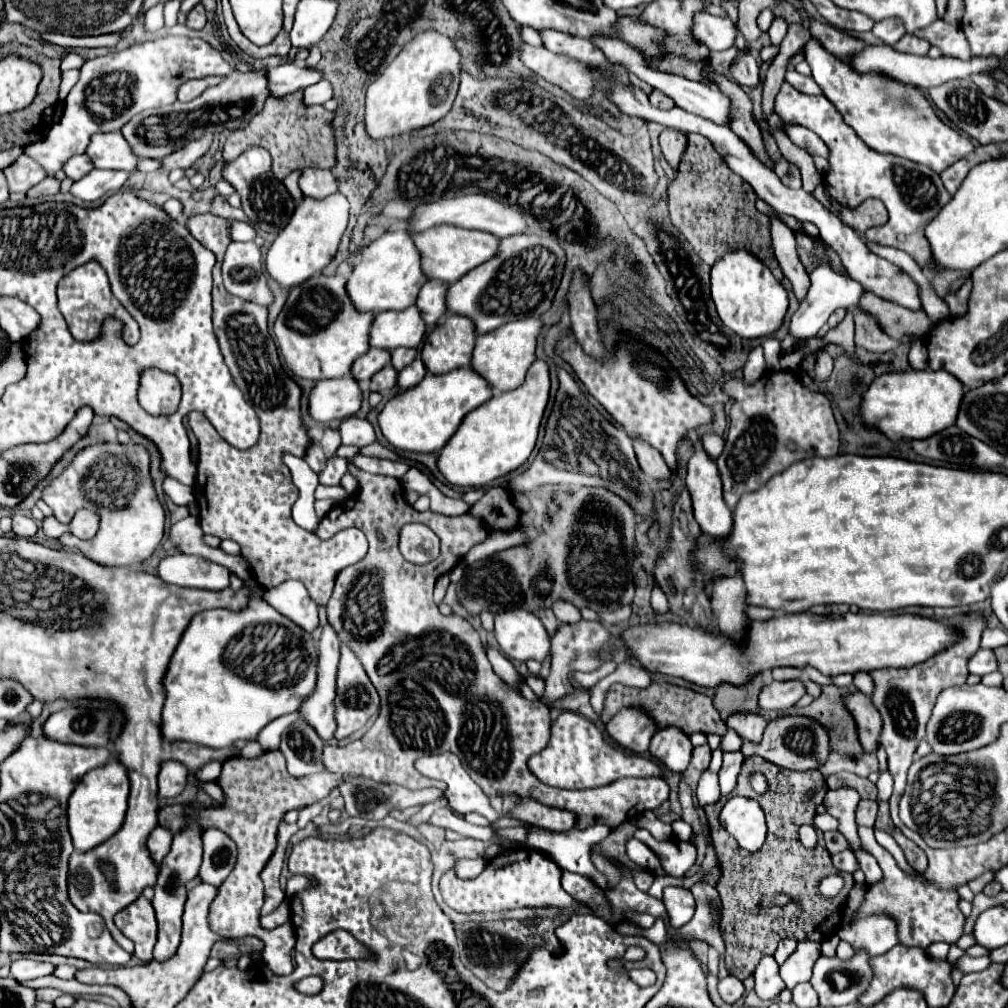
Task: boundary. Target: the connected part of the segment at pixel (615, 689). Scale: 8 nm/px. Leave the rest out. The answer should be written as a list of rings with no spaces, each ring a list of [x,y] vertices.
[[[613,683],[609,687],[607,699],[605,699],[605,711],[603,711],[603,723],[607,723],[613,715],[617,715],[621,709],[625,707],[639,707],[641,711],[645,711],[659,729],[663,727],[679,727],[683,733],[691,735],[691,733],[715,733],[715,735],[725,735],[727,725],[725,721],[721,721],[717,709],[713,707],[711,699],[703,693],[697,693],[689,687],[679,687],[679,685],[671,685],[671,683],[651,683],[645,689],[635,689],[635,687],[627,687],[621,683]]]

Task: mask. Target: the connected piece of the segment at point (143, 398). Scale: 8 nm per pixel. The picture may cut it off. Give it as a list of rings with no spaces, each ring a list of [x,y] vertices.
[[[145,369],[139,377],[139,403],[151,415],[169,415],[175,411],[179,389],[175,375],[161,369]]]

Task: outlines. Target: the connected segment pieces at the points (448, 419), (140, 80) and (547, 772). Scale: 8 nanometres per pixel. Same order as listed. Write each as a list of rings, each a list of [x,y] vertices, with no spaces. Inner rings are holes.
[[[471,367],[467,369],[457,369],[451,371],[449,375],[425,375],[425,379],[417,385],[411,387],[409,391],[403,391],[399,395],[395,395],[393,399],[389,399],[383,407],[383,411],[379,413],[379,427],[383,437],[395,447],[395,449],[403,449],[403,451],[417,451],[417,453],[437,453],[439,449],[443,449],[443,445],[451,439],[451,435],[457,431],[459,423],[463,421],[463,417],[473,411],[477,405],[483,405],[485,401],[491,399],[491,389],[485,383],[485,379],[481,379]]]
[[[137,23],[120,41],[121,44],[132,44],[129,48],[112,49],[104,56],[85,60],[79,81],[65,99],[61,123],[53,125],[43,141],[25,147],[25,155],[41,163],[47,177],[53,177],[65,159],[85,153],[91,133],[117,131],[137,113],[173,103],[177,83],[231,73],[231,65],[223,61],[219,51],[203,39],[189,39],[186,25],[178,23],[177,28],[169,28],[165,33],[145,41],[141,41],[137,31],[133,31],[135,25]]]
[[[561,713],[559,719],[553,721],[551,741],[541,753],[531,757],[530,771],[544,784],[567,790],[575,790],[575,786],[579,789],[601,787],[621,777],[661,775],[661,767],[655,761],[617,747],[605,739],[603,731],[589,719],[575,713]]]

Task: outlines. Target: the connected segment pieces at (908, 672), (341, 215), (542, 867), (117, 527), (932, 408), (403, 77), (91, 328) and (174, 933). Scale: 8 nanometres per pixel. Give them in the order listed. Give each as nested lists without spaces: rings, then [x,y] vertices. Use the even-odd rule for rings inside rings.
[[[979,615],[953,617],[953,619],[949,619],[949,625],[961,631],[961,641],[955,647],[949,647],[949,649],[937,653],[935,657],[931,657],[923,663],[917,663],[917,667],[875,669],[869,673],[873,677],[873,683],[875,683],[875,691],[873,691],[871,699],[883,717],[881,745],[887,751],[889,773],[893,775],[893,781],[895,781],[893,791],[905,789],[907,769],[913,763],[913,755],[915,755],[919,741],[925,737],[925,723],[931,715],[935,699],[943,689],[965,683],[965,679],[969,675],[969,671],[967,671],[969,655],[973,655],[979,649],[981,633],[985,629],[985,621]]]
[[[333,193],[325,199],[305,197],[297,205],[293,219],[277,235],[277,239],[267,251],[265,267],[269,277],[275,279],[279,287],[291,289],[295,285],[301,285],[309,277],[321,273],[337,253],[341,235],[347,227],[347,215],[349,215],[349,203],[341,193]]]
[[[517,845],[517,847],[505,847],[501,849],[493,859],[487,861],[487,867],[483,869],[483,873],[475,879],[459,879],[453,871],[447,871],[443,877],[441,877],[441,895],[445,899],[445,903],[459,911],[459,913],[497,913],[497,911],[513,911],[513,909],[519,909],[519,907],[559,907],[559,909],[565,909],[565,907],[587,907],[585,903],[581,901],[575,901],[571,895],[567,895],[561,887],[561,873],[563,869],[553,861],[549,859],[545,853],[541,851],[533,851],[531,847],[525,847],[525,845]]]
[[[95,443],[79,451],[73,461],[55,477],[45,489],[41,499],[53,509],[61,523],[71,523],[73,515],[89,509],[99,515],[99,531],[93,539],[79,539],[73,533],[59,537],[61,545],[77,547],[85,557],[109,567],[123,567],[141,563],[153,555],[163,539],[165,509],[155,493],[151,477],[151,453],[145,445],[123,443]],[[53,501],[53,503],[51,503]]]
[[[897,371],[877,377],[863,393],[861,415],[867,425],[875,425],[889,439],[925,439],[949,425],[955,425],[963,399],[963,383],[945,371]]]
[[[429,29],[417,33],[387,69],[369,85],[365,127],[373,139],[409,133],[445,117],[455,101],[461,79],[461,55],[451,37]]]
[[[89,261],[77,269],[73,269],[71,273],[67,273],[61,281],[59,281],[59,309],[65,315],[65,321],[69,325],[69,331],[75,339],[79,341],[91,341],[95,339],[95,327],[97,327],[97,311],[109,311],[111,315],[117,315],[117,319],[121,319],[125,323],[125,343],[127,345],[135,345],[141,337],[139,325],[137,321],[129,315],[129,311],[115,299],[115,295],[111,293],[111,285],[109,285],[109,277],[105,273],[105,269],[97,263],[97,261]]]
[[[191,821],[189,827],[185,827],[179,835],[173,837],[173,845],[169,855],[165,857],[165,863],[161,865],[159,871],[159,879],[155,885],[155,897],[153,897],[153,909],[157,913],[157,923],[159,923],[159,937],[157,937],[157,945],[153,951],[153,959],[155,961],[163,961],[169,959],[177,953],[179,943],[181,943],[181,915],[183,915],[183,905],[185,905],[185,881],[191,881],[197,877],[199,865],[201,865],[201,831],[199,827]]]

